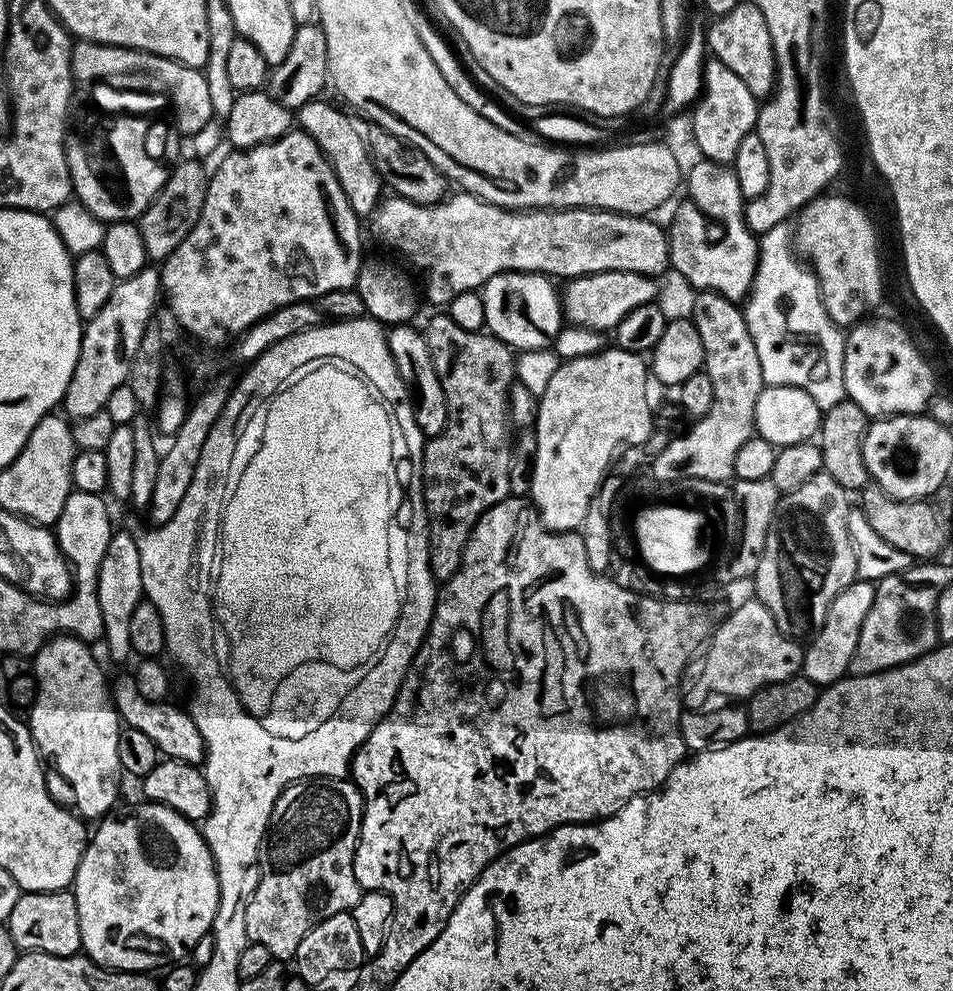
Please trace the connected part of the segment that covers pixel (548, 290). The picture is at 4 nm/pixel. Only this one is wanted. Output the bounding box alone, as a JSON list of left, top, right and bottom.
[482,272,562,352]

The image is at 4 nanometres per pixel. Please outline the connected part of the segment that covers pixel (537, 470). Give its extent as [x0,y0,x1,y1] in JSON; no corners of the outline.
[531,346,654,532]

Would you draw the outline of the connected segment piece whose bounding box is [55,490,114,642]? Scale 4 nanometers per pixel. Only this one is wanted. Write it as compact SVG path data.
M73 491L66 498L66 506L56 520L60 551L65 557L80 556L80 572L78 568L78 596L80 592L80 632L79 639L85 642L99 641L104 635L102 626L102 606L98 606L98 566L102 566L102 558L106 554L106 546L110 546L110 538L114 531L112 520L108 517L108 508L104 505L105 497L99 492L86 494Z

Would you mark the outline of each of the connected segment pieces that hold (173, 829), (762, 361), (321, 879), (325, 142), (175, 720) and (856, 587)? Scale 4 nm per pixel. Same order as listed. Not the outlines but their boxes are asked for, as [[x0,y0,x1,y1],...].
[[74,803,220,973],[743,222,848,413],[246,778,364,962],[298,98,382,218],[110,675,204,765],[802,579,876,686]]

